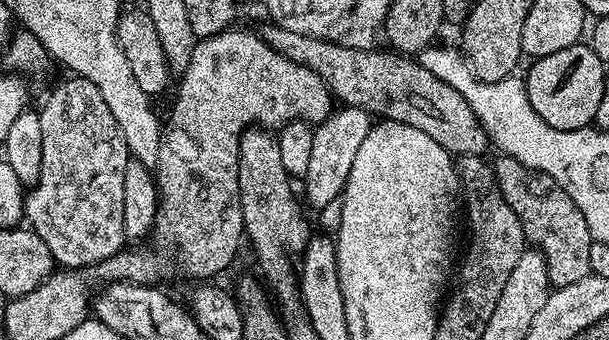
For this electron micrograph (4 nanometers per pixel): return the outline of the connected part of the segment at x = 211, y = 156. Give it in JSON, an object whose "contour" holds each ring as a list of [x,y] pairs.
{"contour":[[[239,27],[227,29],[213,37],[197,40],[194,55],[190,55],[190,63],[179,81],[180,90],[176,93],[176,102],[172,105],[172,114],[166,117],[166,124],[163,126],[160,135],[158,163],[154,170],[156,191],[160,201],[158,233],[161,233],[166,240],[173,241],[176,244],[176,261],[190,276],[200,277],[196,279],[212,279],[215,278],[212,277],[215,273],[222,272],[235,259],[236,252],[240,249],[240,241],[242,245],[245,240],[244,220],[242,219],[240,192],[238,191],[238,155],[240,154],[240,137],[244,131],[253,127],[279,131],[284,125],[289,125],[292,121],[322,122],[334,111],[334,97],[329,93],[324,80],[314,71],[310,71],[310,67],[302,67],[302,63],[294,63],[290,59],[286,59],[286,55],[274,51],[270,47],[270,43],[266,43],[259,32],[251,33],[250,30],[239,29]]]}

